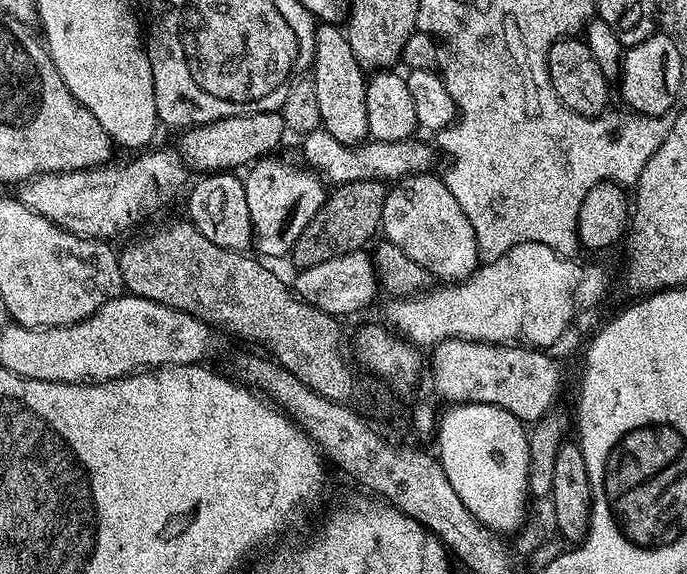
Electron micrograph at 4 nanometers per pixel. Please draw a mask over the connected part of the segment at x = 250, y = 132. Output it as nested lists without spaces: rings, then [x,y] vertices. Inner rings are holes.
[[[262,112],[258,116],[221,121],[219,124],[212,124],[193,132],[196,133],[186,137],[180,144],[179,151],[182,153],[184,164],[189,169],[197,168],[200,172],[228,172],[231,168],[247,169],[271,157],[274,153],[272,151],[279,146],[280,139],[286,136],[286,125],[283,115]]]

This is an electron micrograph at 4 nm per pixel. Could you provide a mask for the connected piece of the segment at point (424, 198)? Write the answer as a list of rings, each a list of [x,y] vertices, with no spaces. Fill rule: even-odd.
[[[417,175],[387,197],[382,232],[388,235],[387,243],[398,246],[406,258],[414,258],[429,277],[437,276],[440,282],[464,282],[475,276],[482,264],[478,238],[454,194],[443,179],[432,175]]]

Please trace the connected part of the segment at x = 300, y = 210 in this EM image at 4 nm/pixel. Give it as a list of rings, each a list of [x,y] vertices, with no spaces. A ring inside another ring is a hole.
[[[275,160],[257,163],[251,169],[252,177],[243,181],[246,206],[250,206],[254,248],[261,252],[261,257],[284,256],[287,252],[289,255],[301,243],[303,236],[300,235],[311,226],[316,215],[316,219],[321,215],[326,204],[323,179],[299,176]]]

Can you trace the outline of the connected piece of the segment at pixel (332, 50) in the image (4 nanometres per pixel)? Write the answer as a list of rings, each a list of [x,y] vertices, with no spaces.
[[[320,24],[316,30],[314,87],[318,98],[323,131],[349,146],[362,145],[369,139],[366,72],[360,68],[347,35],[337,25]]]

